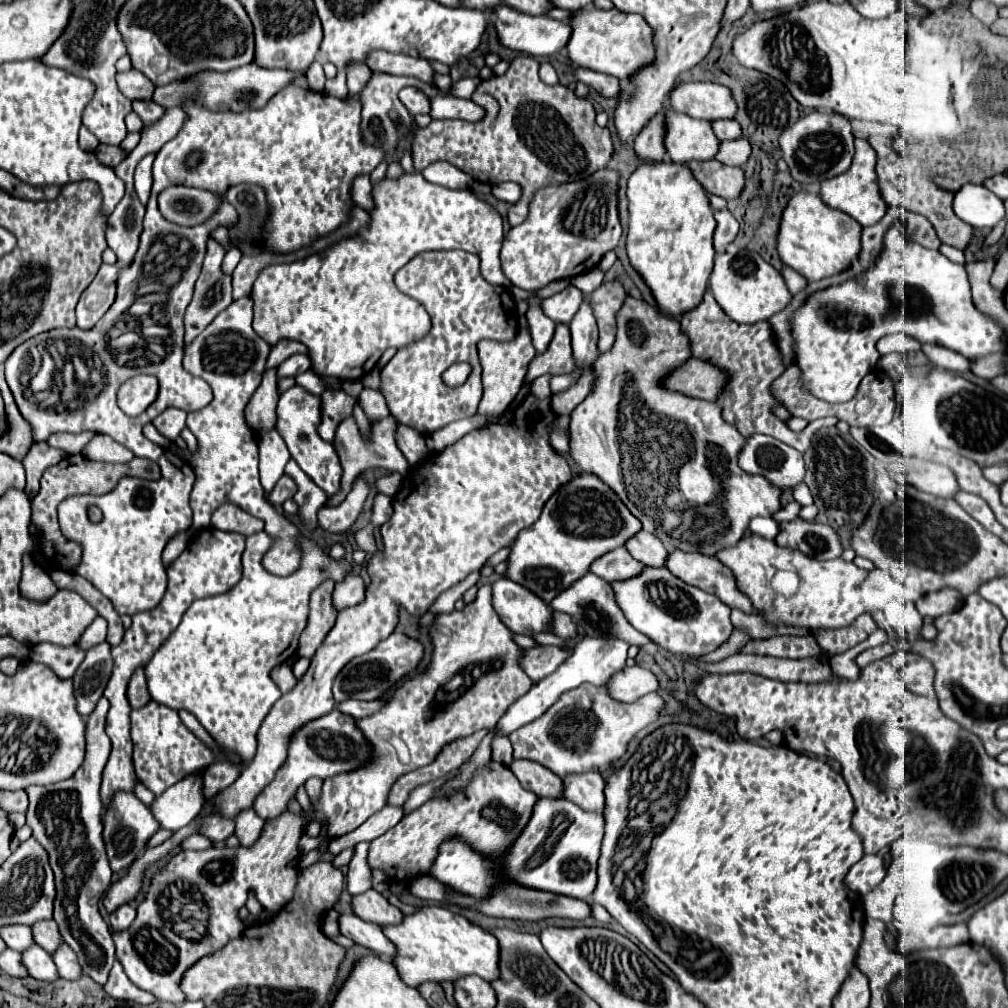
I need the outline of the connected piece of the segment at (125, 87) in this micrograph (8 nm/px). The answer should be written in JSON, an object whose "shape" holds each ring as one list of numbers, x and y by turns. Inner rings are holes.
{"shape":[[133,68,127,72,117,72,117,86,129,100,151,100,151,94,155,90,149,78,143,78,143,74]]}

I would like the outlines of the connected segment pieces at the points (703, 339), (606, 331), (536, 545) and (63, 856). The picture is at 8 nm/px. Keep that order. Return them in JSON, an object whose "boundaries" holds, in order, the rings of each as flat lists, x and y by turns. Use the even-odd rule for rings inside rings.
{"boundaries":[[[705,292,703,302,681,316,681,330,689,338,691,344,691,356,699,358,703,362,711,362,723,370,727,370,729,378,723,386,717,404,721,406,723,420,733,424,743,438,749,438,753,434,767,434,773,436,787,446,795,448,797,452,805,452,811,444,813,434,805,432,791,432,785,422,781,422,777,416,773,416,773,398,769,394,769,384,783,374,783,364,779,350,775,348,775,342,771,338,771,328,767,322,755,322,755,324,737,324,719,310,715,298,711,298,711,292]],[[617,280,599,286,591,294,591,306,595,306,595,318,599,324,599,352,607,352,615,342,615,314,623,306,623,298,625,290]],[[591,474,575,476,549,498,539,520,517,534,507,558,505,578,525,586,549,604,557,594,571,586,575,578,587,574,595,558,623,546,623,542,639,530,641,522,623,506,623,502,619,502,609,486,603,486,603,482]],[[101,698,97,702,97,708,91,712,91,716,87,718,87,754,85,754,85,762,81,764,81,768,75,772,75,776,71,776,69,780,57,782,57,784,49,784,49,786,29,786,25,788,27,796,29,796,29,812,27,812,27,826,31,826,33,836,43,844,43,848,49,854,49,862,55,874,55,916,53,920,59,926,59,932,63,936,63,940,75,950,75,954,79,956,79,966,83,970,85,976,93,978,99,986,105,986,107,978,109,978,109,970,113,966,113,956,103,956,103,944,113,944,109,926,103,922,101,914,99,914,99,898,105,894,105,890,111,884,111,868,109,868,109,860,105,854,105,844,101,838,101,796,99,796,99,786,101,786,101,772,107,764,109,752,111,752,111,740,105,734,105,716,109,712,109,702,107,698]]]}

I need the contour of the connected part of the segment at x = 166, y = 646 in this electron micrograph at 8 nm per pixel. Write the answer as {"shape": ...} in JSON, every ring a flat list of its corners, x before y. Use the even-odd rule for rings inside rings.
{"shape":[[259,532,247,538,243,578,225,594,195,600,183,614,175,634,159,646,145,666,151,700,195,714,215,742,239,754,245,762,255,756,257,730,271,706,281,698,281,690,269,678,269,672,285,660,283,652,293,639,299,642,307,624,311,590,327,578,339,582,351,568,347,560,329,558,309,538,301,538,301,544,305,544,301,568,281,578,269,574,261,564,265,550,271,546,271,536]]}

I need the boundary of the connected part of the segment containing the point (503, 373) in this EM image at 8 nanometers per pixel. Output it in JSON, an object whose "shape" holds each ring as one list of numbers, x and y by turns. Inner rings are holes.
{"shape":[[519,328,519,332,515,334,513,340,507,342,497,342,497,340,481,340,477,344,479,348,479,360,481,360,481,368,483,368,483,400,479,404,479,414,501,414,515,398,515,394,519,392,525,372,527,372,527,364,533,360,533,356,537,354,533,344,531,344,531,336,529,330]]}

